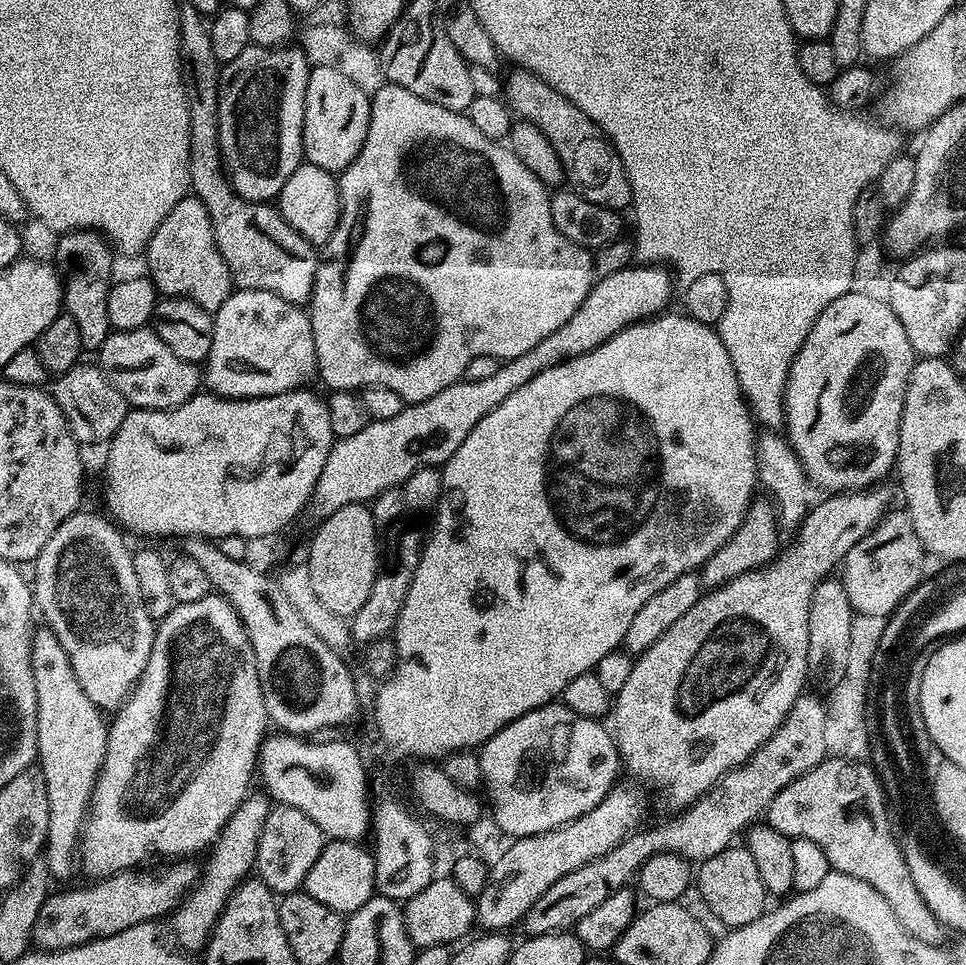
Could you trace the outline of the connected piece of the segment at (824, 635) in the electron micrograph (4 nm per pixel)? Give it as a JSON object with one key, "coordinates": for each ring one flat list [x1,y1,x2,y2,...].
{"coordinates":[[821,579,817,584,814,594,810,598,810,622,808,623,808,653,806,662,808,663,807,683,816,688,831,690,838,686,846,674,846,662,849,661,850,649,850,626,853,618,853,610,850,606,850,598,846,598,846,590,839,579]]}

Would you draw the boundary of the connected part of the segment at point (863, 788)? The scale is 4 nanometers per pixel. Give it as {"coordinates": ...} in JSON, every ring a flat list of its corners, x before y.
{"coordinates":[[828,756,776,795,768,807,766,822,792,840,816,843,826,854,832,871,850,874,874,886,890,908,896,910,896,918,906,934,922,942,926,914,932,910,911,877,899,839,889,828,884,789,871,763]]}

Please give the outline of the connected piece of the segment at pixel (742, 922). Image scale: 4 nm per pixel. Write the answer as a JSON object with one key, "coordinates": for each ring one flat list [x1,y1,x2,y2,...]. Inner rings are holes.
{"coordinates":[[733,846,722,850,720,854,714,854,714,858,699,861,694,884,697,889,700,887,700,896,705,906,725,924,725,929,746,926,766,911,764,883,747,847]]}

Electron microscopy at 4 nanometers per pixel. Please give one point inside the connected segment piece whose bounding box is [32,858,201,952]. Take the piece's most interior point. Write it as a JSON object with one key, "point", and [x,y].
{"point":[111,904]}

